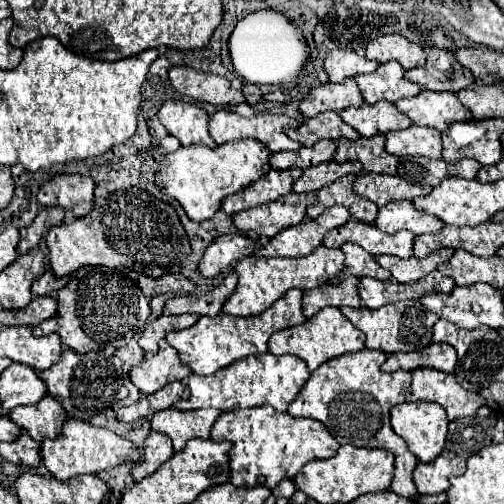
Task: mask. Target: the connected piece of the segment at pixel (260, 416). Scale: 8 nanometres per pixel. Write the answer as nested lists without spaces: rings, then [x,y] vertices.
[[[268,405],[222,413],[212,427],[212,439],[232,443],[230,483],[236,487],[262,485],[274,489],[282,479],[294,479],[308,461],[332,457],[340,447],[322,423],[314,419],[296,419]]]

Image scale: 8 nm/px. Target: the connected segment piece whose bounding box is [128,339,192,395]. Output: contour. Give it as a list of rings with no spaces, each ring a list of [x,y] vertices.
[[[162,339],[158,343],[158,347],[160,349],[158,349],[156,355],[146,355],[128,373],[130,381],[144,395],[158,391],[172,381],[182,381],[184,377],[188,377],[192,373],[188,367],[182,367],[176,351],[166,343],[166,339]]]

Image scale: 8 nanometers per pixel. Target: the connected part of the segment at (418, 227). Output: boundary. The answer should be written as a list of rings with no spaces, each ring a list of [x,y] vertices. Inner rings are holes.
[[[390,201],[388,205],[378,209],[374,227],[378,227],[384,233],[396,233],[400,229],[408,229],[414,235],[424,235],[424,233],[440,231],[444,223],[440,223],[432,215],[424,215],[416,211],[410,201]]]

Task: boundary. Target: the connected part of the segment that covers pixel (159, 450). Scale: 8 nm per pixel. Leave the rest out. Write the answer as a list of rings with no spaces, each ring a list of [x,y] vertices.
[[[152,431],[146,441],[144,441],[144,453],[142,453],[142,459],[132,467],[132,477],[134,481],[140,481],[148,475],[152,475],[164,461],[168,461],[172,455],[174,455],[174,449],[172,449],[172,441],[168,435],[164,433],[156,433]]]

